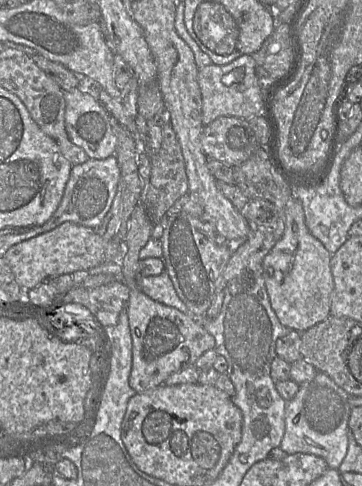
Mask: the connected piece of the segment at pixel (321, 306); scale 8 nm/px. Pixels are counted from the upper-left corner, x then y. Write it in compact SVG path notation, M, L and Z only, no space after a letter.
M291 198L283 210L285 230L272 250L263 259L263 279L271 307L285 327L304 332L330 316L334 281L330 267L332 255L308 230L299 200Z

